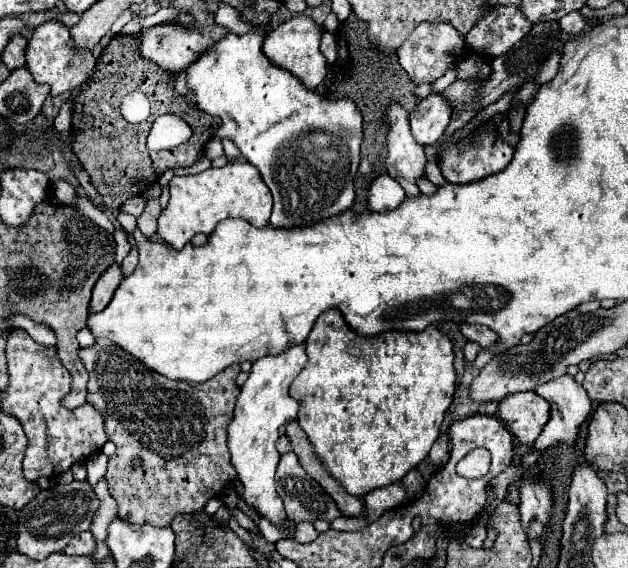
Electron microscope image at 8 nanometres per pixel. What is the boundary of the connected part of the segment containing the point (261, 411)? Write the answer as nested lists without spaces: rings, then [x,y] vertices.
[[[305,344],[291,346],[277,356],[265,356],[253,362],[249,378],[241,386],[241,394],[235,406],[235,416],[229,426],[231,462],[237,470],[239,480],[243,482],[243,498],[273,524],[281,524],[287,518],[283,510],[283,502],[275,492],[275,480],[273,480],[279,462],[279,452],[275,448],[275,442],[279,438],[279,428],[289,418],[297,418],[299,406],[289,396],[289,384],[297,378],[297,374],[303,370],[305,364],[307,364]]]

